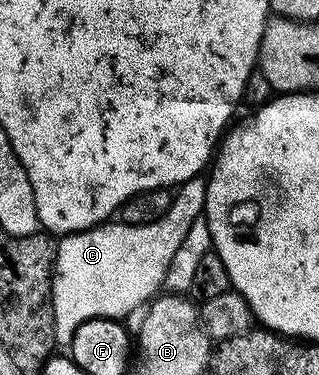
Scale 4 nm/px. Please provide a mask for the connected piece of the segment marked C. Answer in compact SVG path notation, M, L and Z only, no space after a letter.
M192 177L184 181L173 194L170 210L148 224L122 224L107 221L82 232L65 234L57 242L55 271L52 279L52 306L55 317L55 339L59 346L67 346L79 325L94 318L123 320L124 316L147 304L160 290L178 251L181 249L194 221L203 214L205 178Z

